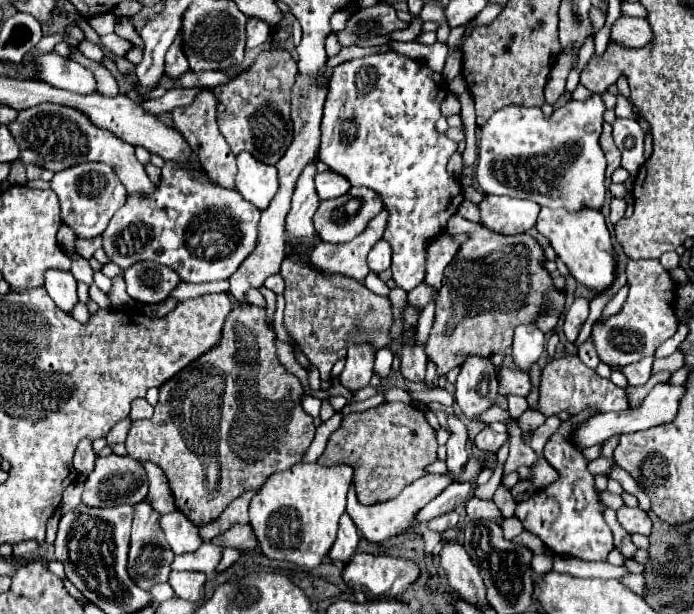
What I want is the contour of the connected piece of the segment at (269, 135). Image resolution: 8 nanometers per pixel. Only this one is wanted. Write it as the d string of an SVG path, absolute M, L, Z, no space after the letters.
M274 46L266 48L264 52L258 54L256 62L242 74L234 76L226 86L218 86L218 90L214 90L214 94L218 94L218 126L220 132L224 136L224 140L228 142L230 150L238 156L240 152L250 152L256 160L264 162L264 164L276 164L282 154L286 152L286 148L292 142L292 122L290 122L290 88L294 84L294 76L296 76L298 68L296 62L292 60L292 56L284 50L276 50Z

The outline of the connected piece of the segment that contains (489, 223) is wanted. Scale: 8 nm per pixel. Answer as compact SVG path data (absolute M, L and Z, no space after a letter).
M486 196L480 202L482 224L498 234L522 234L536 224L540 206L530 200Z

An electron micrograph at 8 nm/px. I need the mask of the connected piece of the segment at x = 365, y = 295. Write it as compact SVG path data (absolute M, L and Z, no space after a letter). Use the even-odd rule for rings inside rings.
M286 258L282 262L282 278L286 282L284 290L284 328L290 338L300 346L304 356L312 362L314 368L320 372L320 380L328 380L332 364L346 356L346 348L350 342L368 342L374 350L390 348L394 356L400 358L402 376L410 382L422 382L426 376L426 352L424 344L416 344L416 324L420 310L406 304L404 308L404 330L398 338L392 338L392 302L386 296L378 296L370 292L364 284L354 282L346 276L328 276L316 272L310 264L298 266ZM412 330L412 336L406 332Z

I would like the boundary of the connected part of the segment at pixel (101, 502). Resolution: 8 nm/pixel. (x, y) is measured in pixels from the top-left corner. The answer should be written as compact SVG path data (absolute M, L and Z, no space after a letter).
M98 456L96 468L86 478L86 488L82 494L82 502L86 506L120 506L120 504L136 504L148 494L148 476L144 466L130 456Z

